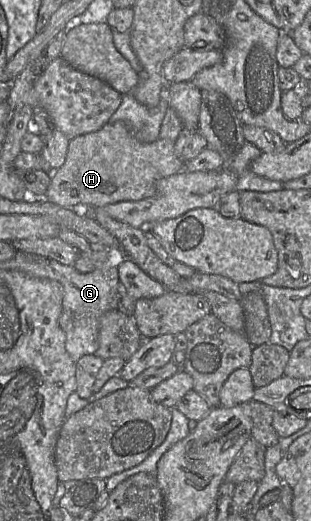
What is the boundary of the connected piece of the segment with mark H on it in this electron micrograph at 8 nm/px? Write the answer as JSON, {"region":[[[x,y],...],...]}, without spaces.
{"region":[[[109,121],[100,130],[69,141],[65,163],[52,172],[46,197],[65,208],[139,201],[156,195],[159,180],[185,170],[186,164],[176,155],[173,142],[157,139],[144,143],[123,122]]]}

